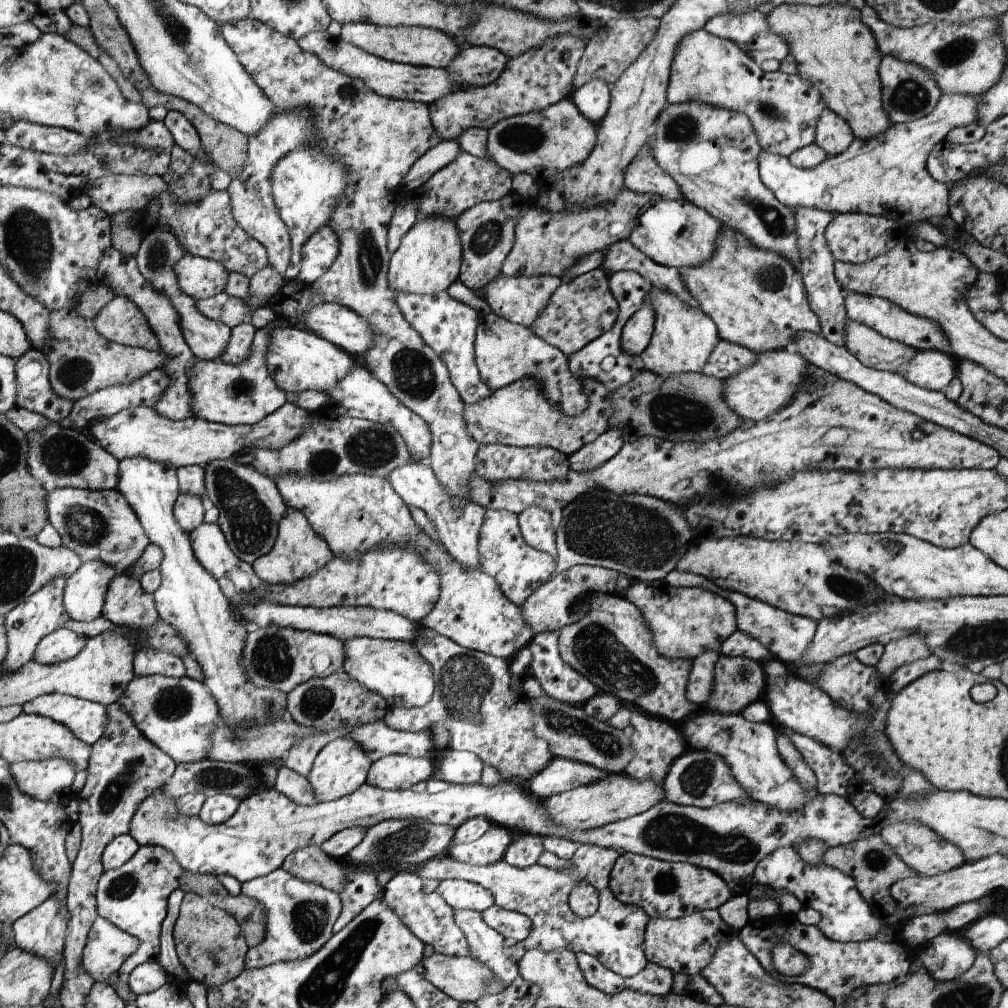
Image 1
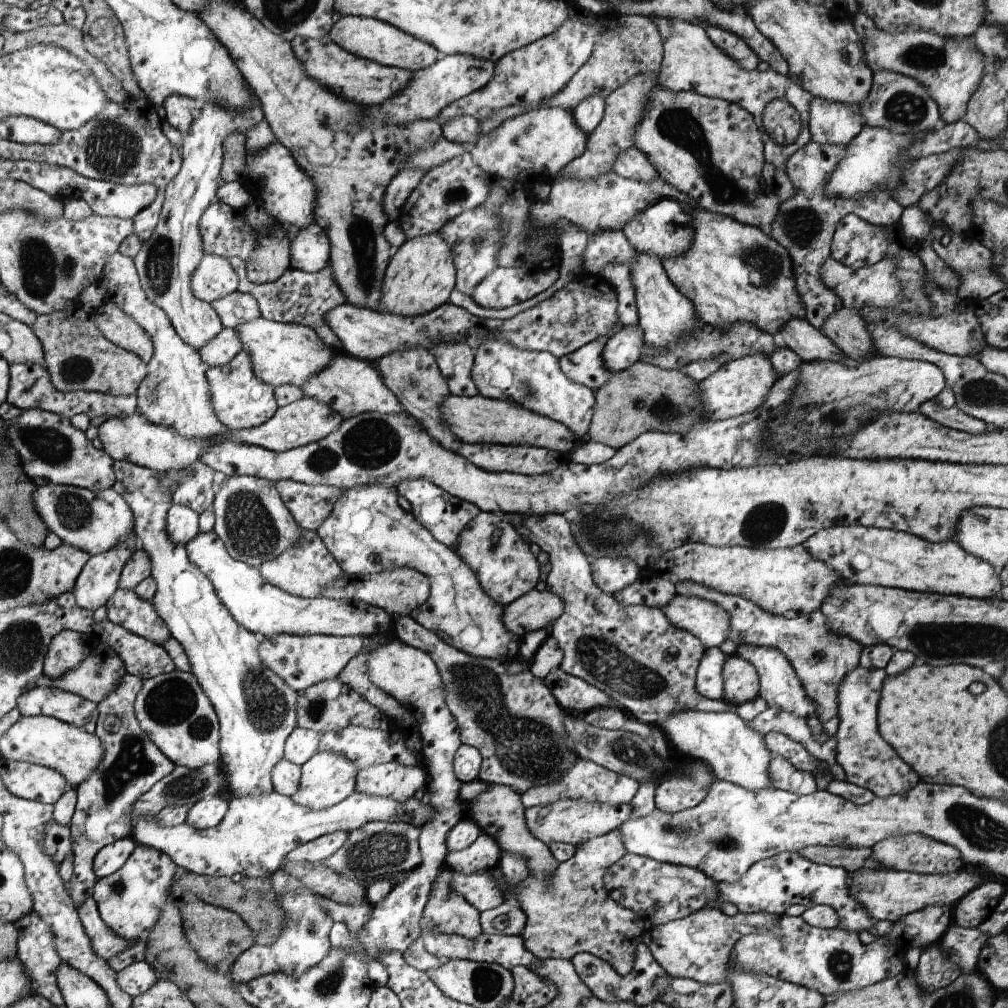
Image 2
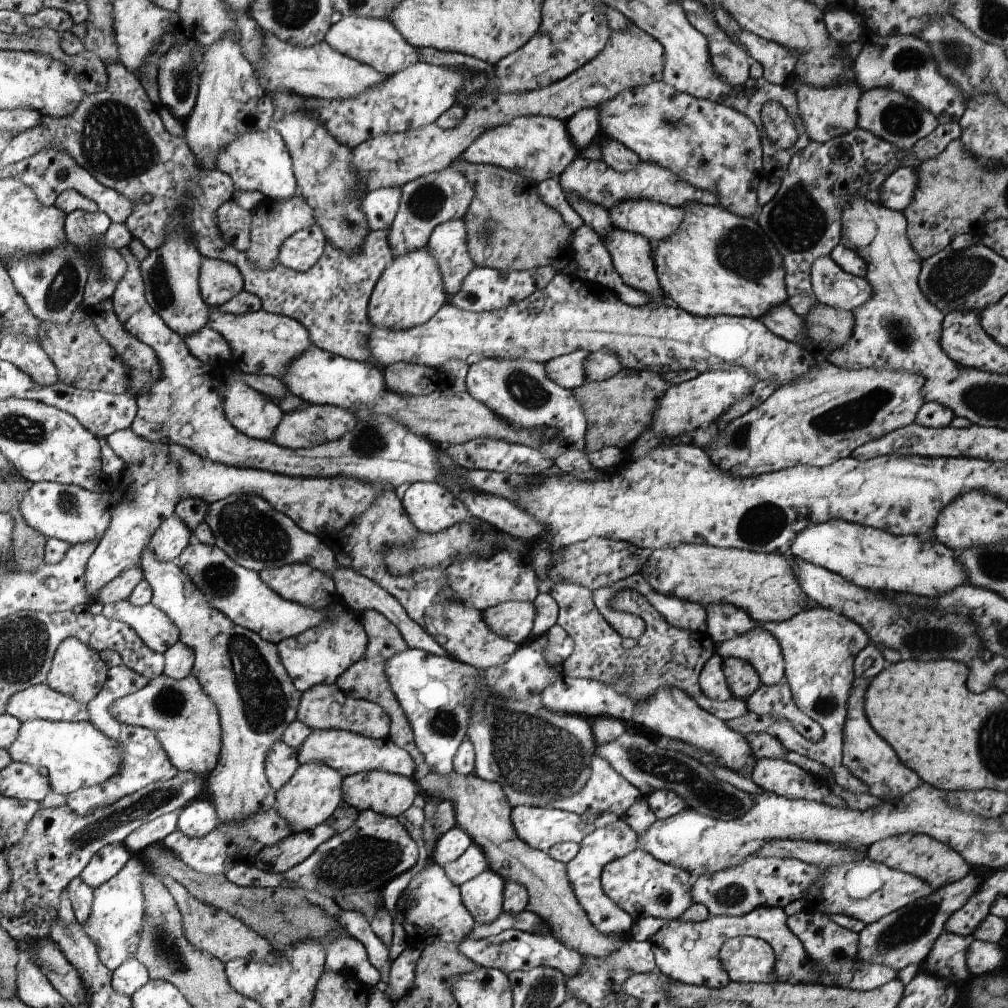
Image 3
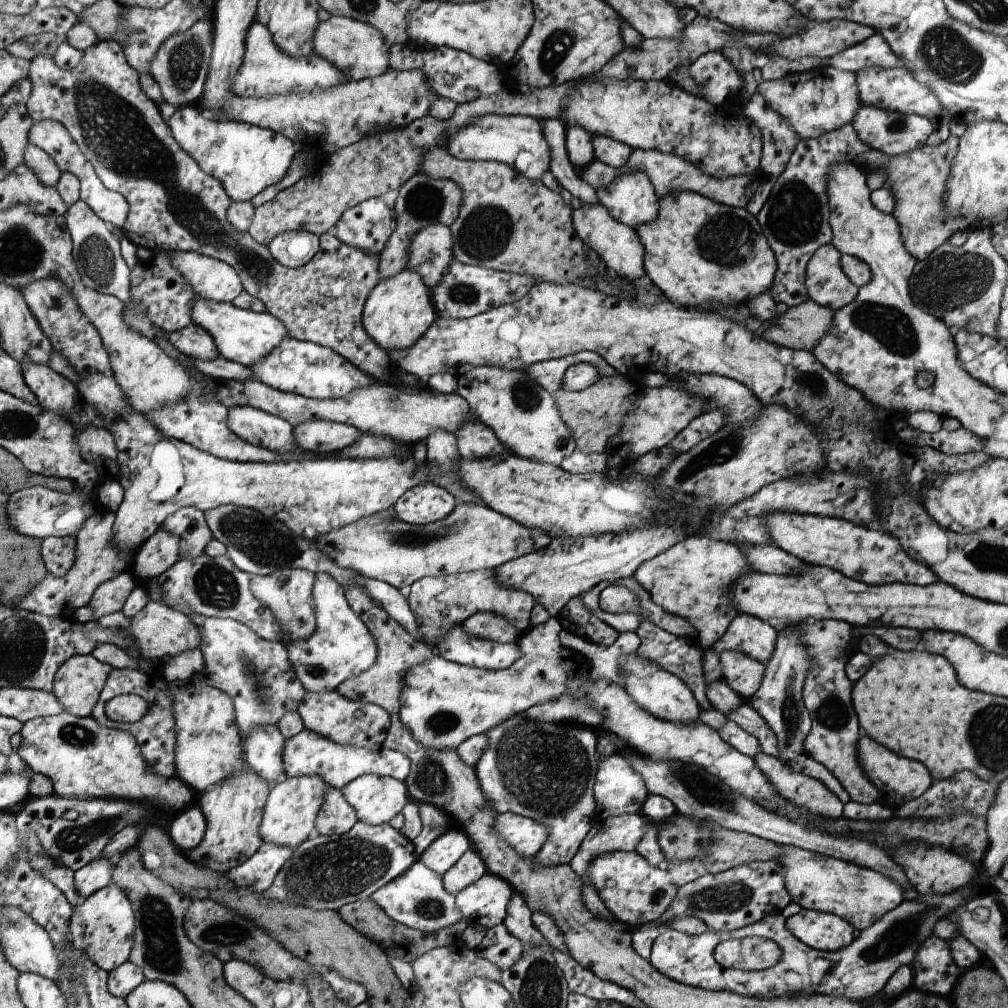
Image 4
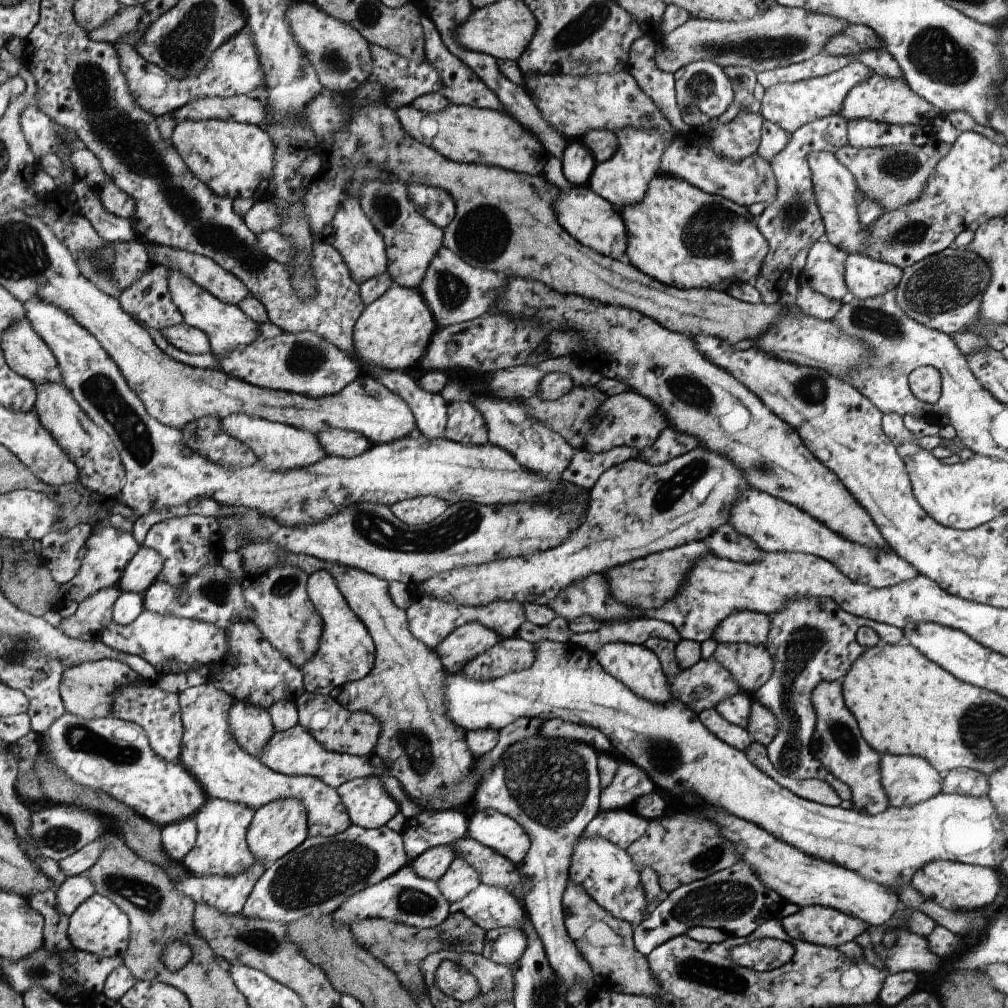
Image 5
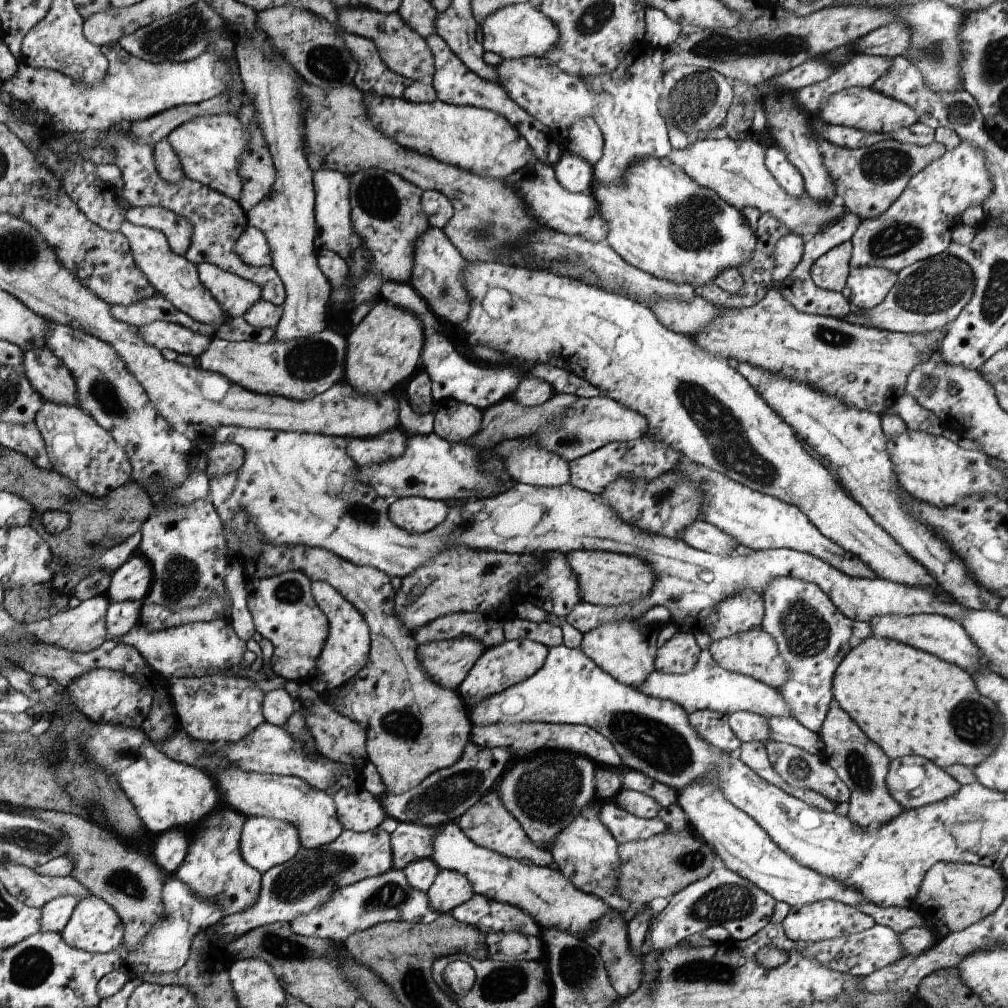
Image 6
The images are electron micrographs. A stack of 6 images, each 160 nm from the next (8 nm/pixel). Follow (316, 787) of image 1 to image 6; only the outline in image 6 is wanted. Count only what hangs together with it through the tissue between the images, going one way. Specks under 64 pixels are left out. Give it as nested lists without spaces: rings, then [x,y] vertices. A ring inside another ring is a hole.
[[[246,817],[240,830],[239,851],[241,858],[261,875],[275,865],[283,865],[299,849],[300,839],[288,822],[267,817]]]

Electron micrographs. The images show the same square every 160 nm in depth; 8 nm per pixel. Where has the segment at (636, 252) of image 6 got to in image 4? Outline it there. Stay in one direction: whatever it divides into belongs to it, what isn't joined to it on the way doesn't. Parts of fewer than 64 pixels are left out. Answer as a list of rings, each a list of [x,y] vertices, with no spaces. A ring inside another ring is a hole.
[[[691,191],[669,193],[657,198],[658,209],[655,218],[633,229],[644,250],[643,272],[660,290],[663,299],[677,307],[701,307],[706,310],[707,307],[715,308],[723,303],[745,304],[746,299],[768,290],[776,262],[773,251],[756,222],[756,215],[752,215],[746,208],[721,205]]]

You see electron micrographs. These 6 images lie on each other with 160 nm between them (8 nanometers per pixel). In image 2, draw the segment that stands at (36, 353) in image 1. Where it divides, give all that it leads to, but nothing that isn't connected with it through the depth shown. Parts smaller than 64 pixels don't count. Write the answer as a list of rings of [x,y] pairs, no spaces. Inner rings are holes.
[[[12,364],[8,370],[8,390],[6,401],[20,411],[25,409],[41,409],[50,413],[71,418],[75,414],[85,414],[91,424],[99,424],[107,419],[120,419],[136,412],[136,396],[117,395],[97,391],[60,391],[49,378],[48,371],[40,365]]]

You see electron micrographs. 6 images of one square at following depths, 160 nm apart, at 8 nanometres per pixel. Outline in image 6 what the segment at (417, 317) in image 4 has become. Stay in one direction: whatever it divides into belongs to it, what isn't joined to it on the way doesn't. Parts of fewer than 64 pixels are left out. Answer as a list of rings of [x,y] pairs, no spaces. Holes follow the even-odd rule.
[[[375,299],[367,314],[354,326],[350,326],[344,337],[347,339],[347,353],[344,360],[343,382],[352,386],[360,395],[370,398],[372,394],[382,395],[397,384],[407,380],[419,362],[419,352],[423,348],[423,332],[420,322],[408,312],[391,306],[385,300]]]

